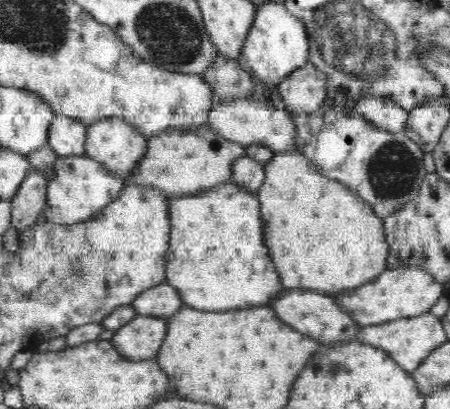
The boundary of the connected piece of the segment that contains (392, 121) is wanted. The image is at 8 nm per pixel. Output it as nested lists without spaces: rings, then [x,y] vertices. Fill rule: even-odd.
[[[368,95],[354,106],[355,111],[363,113],[376,126],[389,129],[392,132],[405,127],[409,118],[409,110],[402,107],[392,97],[383,95]]]

